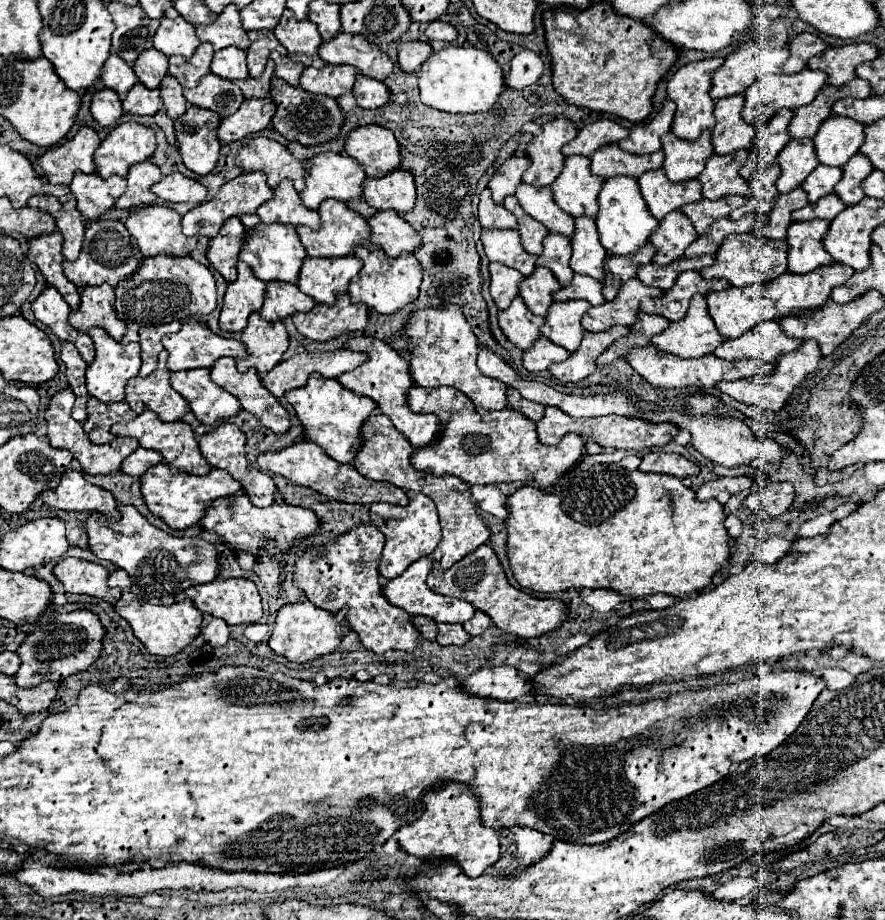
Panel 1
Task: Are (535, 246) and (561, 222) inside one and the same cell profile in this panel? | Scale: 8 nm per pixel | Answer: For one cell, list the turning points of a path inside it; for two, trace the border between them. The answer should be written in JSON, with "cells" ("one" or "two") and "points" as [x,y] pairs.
{"cells":"two","points":[[514,195],[519,200],[521,207],[531,217],[543,223],[550,232]]}

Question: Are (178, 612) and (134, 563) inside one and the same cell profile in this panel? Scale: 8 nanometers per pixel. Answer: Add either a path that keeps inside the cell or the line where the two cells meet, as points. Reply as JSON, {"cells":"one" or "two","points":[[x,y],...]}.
{"cells":"two","points":[[117,568],[124,569],[129,574],[131,591],[141,601],[149,602],[153,605],[169,606],[178,602],[179,599]]}

